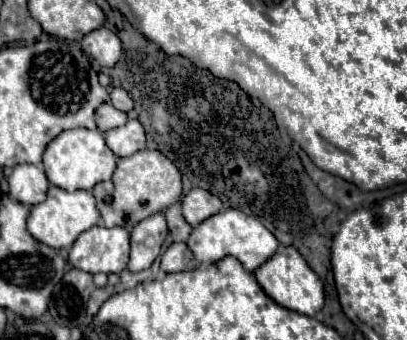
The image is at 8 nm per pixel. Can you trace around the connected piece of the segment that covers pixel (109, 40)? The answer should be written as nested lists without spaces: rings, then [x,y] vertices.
[[[100,27],[100,29],[84,35],[80,45],[82,45],[82,51],[86,55],[90,55],[92,59],[96,59],[102,67],[114,67],[122,53],[120,39],[106,27]]]

